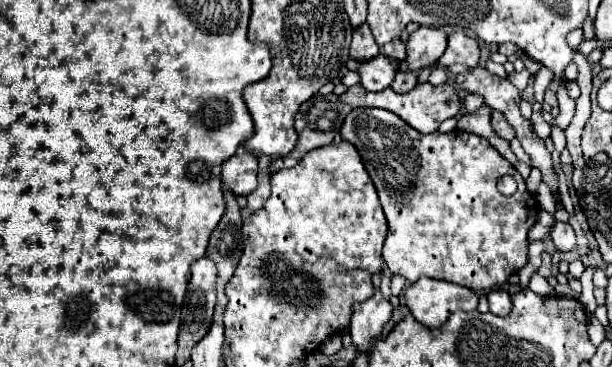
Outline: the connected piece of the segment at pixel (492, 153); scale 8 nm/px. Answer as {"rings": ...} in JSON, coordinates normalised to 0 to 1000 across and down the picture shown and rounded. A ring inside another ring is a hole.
{"rings":[[[578,294],[562,327],[556,371],[582,398],[621,534],[637,616],[627,659],[627,714],[641,747],[660,752],[667,768],[680,768],[693,747],[781,796],[827,774],[833,747],[859,725],[859,638],[879,599],[879,561],[859,518],[856,485],[794,376],[755,354],[732,365],[683,365],[683,354],[670,349],[657,322],[618,294]],[[824,474],[833,474],[846,496],[846,518],[837,534],[820,534],[810,518],[810,496]]]}

